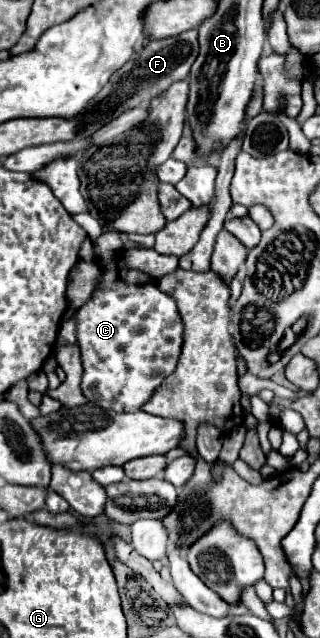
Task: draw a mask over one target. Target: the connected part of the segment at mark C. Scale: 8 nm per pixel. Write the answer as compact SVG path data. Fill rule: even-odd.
M108 230L94 240L94 258L102 274L90 300L76 312L76 338L84 368L80 386L86 400L106 410L134 412L140 410L150 400L150 394L154 394L154 390L164 382L164 378L176 370L182 350L182 316L178 314L174 298L168 298L168 294L152 284L154 278L126 266L122 236L124 234L118 230Z

